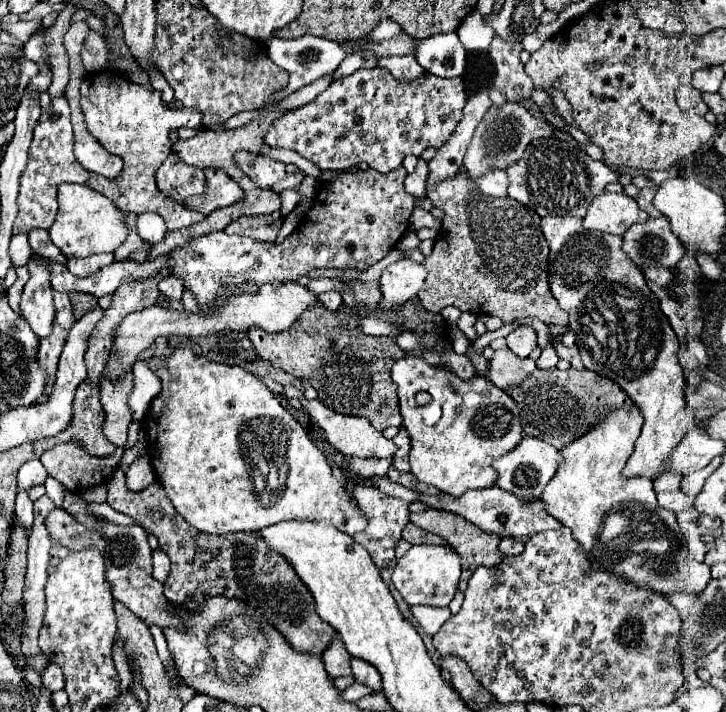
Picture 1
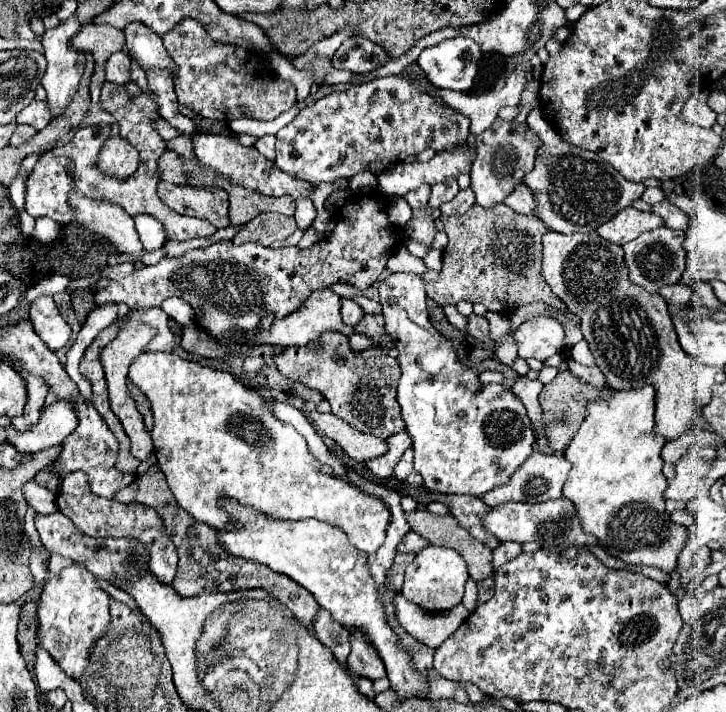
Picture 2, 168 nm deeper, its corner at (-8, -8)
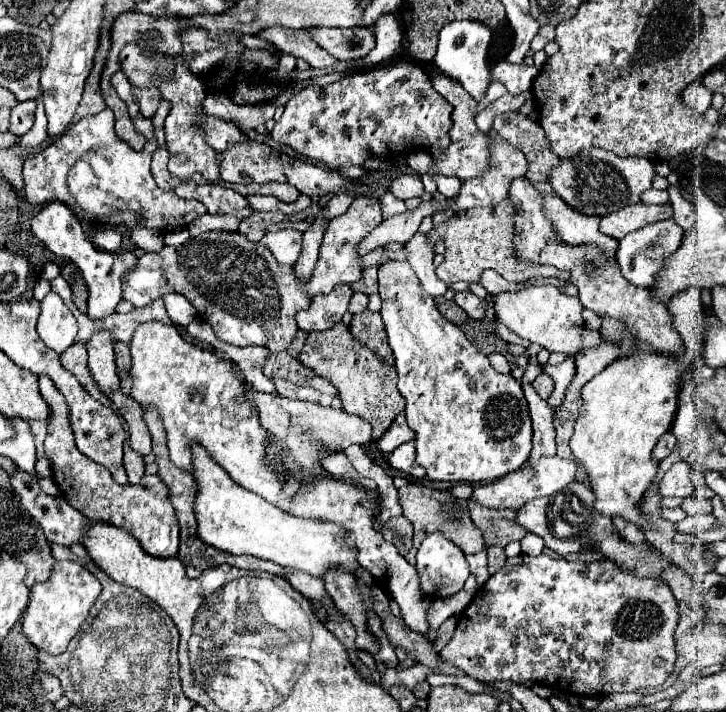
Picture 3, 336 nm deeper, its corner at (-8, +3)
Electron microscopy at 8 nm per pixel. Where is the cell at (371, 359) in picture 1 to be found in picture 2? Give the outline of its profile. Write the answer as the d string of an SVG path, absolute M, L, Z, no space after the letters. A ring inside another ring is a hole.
M325 331L323 345L321 341L311 341L303 347L287 347L285 351L275 353L273 361L285 377L295 379L309 389L321 391L321 395L331 403L331 411L355 429L377 435L381 439L405 431L401 407L397 403L397 381L401 375L399 361L381 347L351 353L347 335Z

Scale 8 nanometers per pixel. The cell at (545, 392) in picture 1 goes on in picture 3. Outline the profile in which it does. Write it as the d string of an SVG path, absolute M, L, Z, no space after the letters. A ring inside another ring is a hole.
M541 372L537 378L535 378L535 382L533 382L533 388L535 388L535 392L541 396L541 398L549 398L551 394L553 394L553 378L549 376L549 374L545 374L545 372Z

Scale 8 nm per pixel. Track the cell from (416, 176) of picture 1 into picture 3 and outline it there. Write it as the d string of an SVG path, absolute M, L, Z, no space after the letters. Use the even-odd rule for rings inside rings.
M405 174L405 176L395 178L389 184L389 192L393 192L399 200L407 200L407 198L413 198L413 196L421 196L423 194L423 184L421 184L419 176Z

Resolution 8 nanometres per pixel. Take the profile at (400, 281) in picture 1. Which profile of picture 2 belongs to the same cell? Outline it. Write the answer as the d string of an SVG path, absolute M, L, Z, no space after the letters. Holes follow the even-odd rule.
M393 273L379 285L379 303L383 305L383 317L389 337L399 349L401 379L397 401L407 425L407 433L413 441L415 471L421 473L423 485L431 491L447 495L473 495L483 497L497 485L503 485L509 475L525 463L535 449L535 433L523 403L499 383L483 385L473 369L463 369L457 361L453 345L435 331L427 313L425 281L415 273Z

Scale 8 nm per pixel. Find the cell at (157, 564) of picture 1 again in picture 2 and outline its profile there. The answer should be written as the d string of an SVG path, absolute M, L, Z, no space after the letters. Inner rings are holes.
M81 471L67 473L63 477L61 491L57 493L57 507L89 537L133 537L133 539L141 541L151 553L149 571L161 583L171 585L175 571L177 571L177 549L175 549L173 541L169 539L169 535L165 533L163 521L159 519L155 509L143 507L143 505L131 505L131 503L123 505L123 503L117 503L115 499L103 499L103 497L93 495L89 489L89 483L87 483L87 475Z

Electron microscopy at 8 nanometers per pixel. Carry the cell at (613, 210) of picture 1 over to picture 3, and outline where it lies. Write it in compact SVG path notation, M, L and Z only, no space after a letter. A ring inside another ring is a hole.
M635 204L635 206L627 206L623 210L611 212L607 216L601 218L599 230L607 236L613 236L617 240L621 240L623 236L653 224L653 222L661 222L673 216L673 208L669 204L663 206L649 206L649 204Z

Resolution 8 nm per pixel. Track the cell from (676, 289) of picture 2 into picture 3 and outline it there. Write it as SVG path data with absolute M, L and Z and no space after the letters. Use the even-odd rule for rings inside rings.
M687 288L671 298L667 310L673 326L681 334L685 352L677 356L637 352L635 356L617 358L611 366L599 372L583 386L585 412L575 422L571 450L589 476L589 486L595 494L595 508L605 516L623 516L625 520L643 526L645 518L637 504L643 492L655 480L659 462L651 458L657 440L671 430L677 412L679 378L693 362L695 352L701 352L701 294L697 288Z

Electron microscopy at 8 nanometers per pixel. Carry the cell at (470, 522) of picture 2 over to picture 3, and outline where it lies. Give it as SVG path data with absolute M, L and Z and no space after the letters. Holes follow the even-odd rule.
M469 500L469 512L475 526L483 532L487 546L507 546L513 540L523 540L527 530L521 524L515 524L513 510L491 510L479 506L475 500Z

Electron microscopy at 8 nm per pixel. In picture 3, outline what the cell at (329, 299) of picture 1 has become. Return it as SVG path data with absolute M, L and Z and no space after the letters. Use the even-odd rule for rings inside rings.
M355 292L351 302L349 302L349 312L351 314L357 314L357 312L363 312L367 308L367 302L369 302L369 296L367 294L361 294L361 292Z

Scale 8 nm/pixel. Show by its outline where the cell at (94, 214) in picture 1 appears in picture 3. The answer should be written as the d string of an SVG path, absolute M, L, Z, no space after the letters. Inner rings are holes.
M131 228L131 240L145 252L157 252L163 248L163 236L157 230L147 230L147 228Z

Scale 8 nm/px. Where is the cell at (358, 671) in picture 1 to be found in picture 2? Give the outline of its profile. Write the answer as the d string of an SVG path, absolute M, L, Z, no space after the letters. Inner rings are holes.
M361 633L351 635L351 655L347 659L347 671L357 677L367 677L371 681L385 677L385 667Z

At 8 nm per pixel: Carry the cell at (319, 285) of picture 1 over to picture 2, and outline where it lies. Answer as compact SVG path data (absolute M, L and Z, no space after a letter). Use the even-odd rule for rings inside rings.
M363 295L353 297L353 301L355 301L355 303L359 303L359 305L361 305L361 309L363 309L365 313L381 313L381 305L379 305L377 301L371 301L371 299L363 297Z

